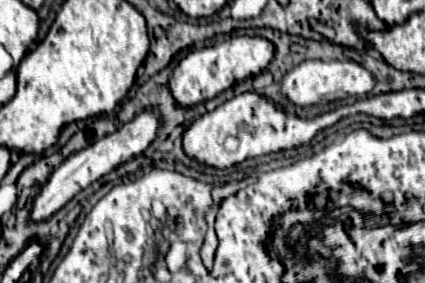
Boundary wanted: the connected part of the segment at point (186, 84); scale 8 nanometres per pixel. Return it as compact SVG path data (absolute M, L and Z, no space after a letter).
M231 36L222 44L215 43L208 48L194 50L174 68L170 78L170 94L174 94L174 102L178 102L178 106L196 106L198 102L206 102L234 84L258 76L268 68L274 52L274 44L260 36Z

